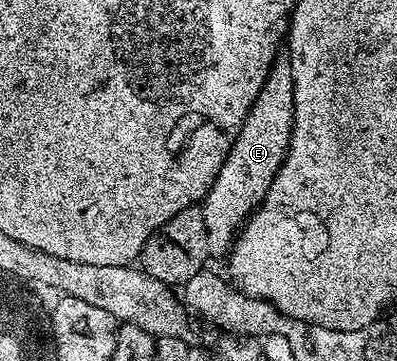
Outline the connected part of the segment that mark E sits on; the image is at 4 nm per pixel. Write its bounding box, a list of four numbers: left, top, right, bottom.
[201,53,293,256]

